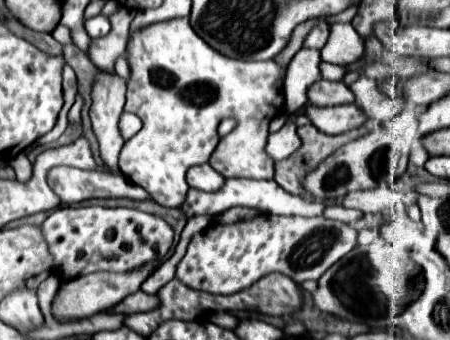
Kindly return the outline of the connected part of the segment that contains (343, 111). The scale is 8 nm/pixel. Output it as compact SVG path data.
M355 104L333 106L333 108L307 106L307 116L311 118L313 126L317 126L321 132L327 134L343 134L363 126L369 120L369 116Z

